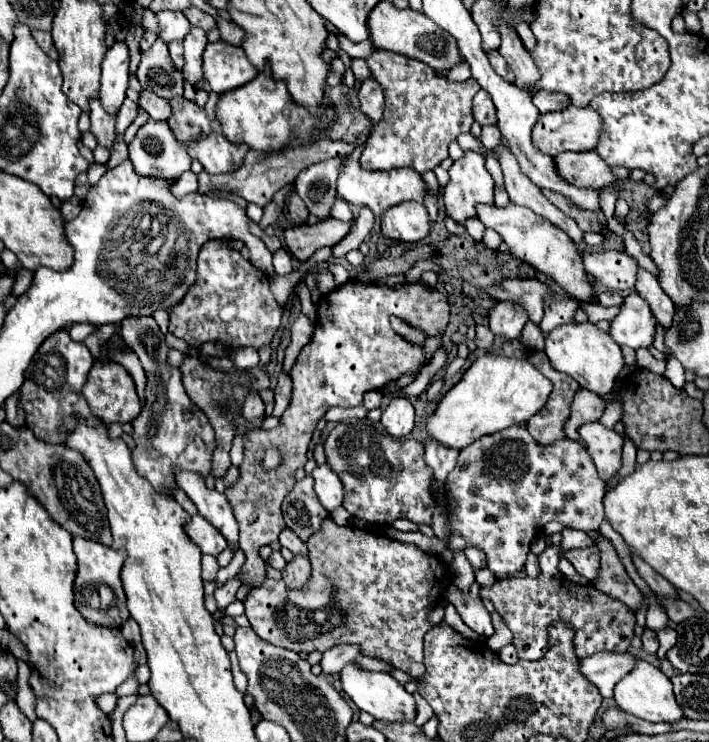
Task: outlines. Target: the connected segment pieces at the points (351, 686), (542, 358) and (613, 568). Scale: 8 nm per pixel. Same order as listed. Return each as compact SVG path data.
M351 661L339 671L339 679L341 679L343 691L351 697L351 701L361 711L367 711L369 715L373 715L375 719L403 721L403 719L413 719L415 717L415 699L413 699L413 695L409 695L405 691L405 687L401 683L397 683L389 673L367 671L367 669L359 667L355 661Z
M529 351L529 361L551 379L553 391L545 407L527 421L527 429L539 445L551 445L557 439L567 439L565 423L569 421L571 401L579 391L579 385L571 377L555 371L543 351Z
M603 537L597 541L597 545L601 549L601 571L599 571L599 577L595 579L593 585L599 591L623 601L631 611L637 613L643 603L643 593L637 589L637 585L625 573L611 541Z

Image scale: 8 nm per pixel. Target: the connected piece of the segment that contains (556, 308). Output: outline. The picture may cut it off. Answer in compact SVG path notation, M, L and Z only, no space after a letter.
M563 293L553 295L547 303L545 303L545 315L541 321L541 331L543 335L551 333L555 327L559 325L567 325L567 323L575 323L575 311L579 309L579 303L575 299L569 299Z

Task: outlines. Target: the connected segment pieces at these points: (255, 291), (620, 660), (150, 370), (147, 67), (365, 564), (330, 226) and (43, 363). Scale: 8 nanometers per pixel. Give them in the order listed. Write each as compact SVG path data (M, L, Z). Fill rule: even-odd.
M227 239L207 241L197 257L195 283L191 285L189 293L169 309L169 331L175 337L187 341L191 347L213 341L223 343L229 349L261 349L271 343L283 315L283 307L277 303L269 287L269 277L251 261L243 259L239 251L229 249ZM243 343L257 343L261 347Z
M595 653L579 661L579 671L601 691L605 701L611 701L613 687L635 667L631 653Z
M129 317L121 321L121 337L131 351L139 357L145 373L147 373L147 389L145 389L145 409L133 421L133 439L137 443L133 451L133 461L143 477L155 487L165 489L167 493L175 487L173 465L181 469L199 471L201 475L209 475L211 457L215 449L215 437L211 435L211 423L207 415L187 397L181 385L179 367L171 367L167 361L167 343L159 325L153 317ZM189 413L189 417L185 417Z
M157 39L143 55L137 69L137 79L143 89L157 93L159 97L171 99L183 95L183 77L175 69L167 45Z
M327 517L319 529L319 533L313 533L307 541L309 545L309 555L311 555L311 577L307 581L307 585L303 585L303 589L289 589L287 583L283 583L281 579L269 579L263 581L263 585L259 585L259 589L251 589L249 595L245 597L243 605L245 605L245 615L253 627L253 631L267 643L271 645L277 645L277 647L283 647L283 649L291 649L295 653L311 653L311 651L327 651L335 645L341 645L341 643L357 643L361 645L361 651L367 655L367 657L377 657L377 659L383 659L387 663L391 663L395 669L399 671L405 671L409 673L411 677L421 677L425 673L425 665L423 665L423 635L433 627L429 621L427 621L427 613L437 605L437 599L441 599L441 591L445 591L451 583L451 573L449 573L449 567L437 557L437 555L429 555L425 551L421 551L417 545L411 545L411 543L403 543L399 539L391 539L391 537L385 537L385 535L375 535L371 531L365 531L365 529L359 529L355 525L337 525L331 517Z
M325 219L317 225L295 225L285 231L285 241L289 251L299 259L307 261L317 249L337 245L351 229L351 223L343 223L339 219Z
M65 329L53 333L51 337L47 337L41 343L31 365L25 371L25 381L19 389L21 405L27 413L27 427L33 429L35 437L39 437L47 443L63 443L65 437L59 433L59 427L61 427L61 423L71 427L73 413L83 415L89 423L95 421L95 417L91 415L89 405L81 393L91 365L93 365L93 357L91 357L89 349L85 347L85 343L73 341Z

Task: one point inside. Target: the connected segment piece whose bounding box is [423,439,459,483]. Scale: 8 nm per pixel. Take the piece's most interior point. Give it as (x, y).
(442, 460)

